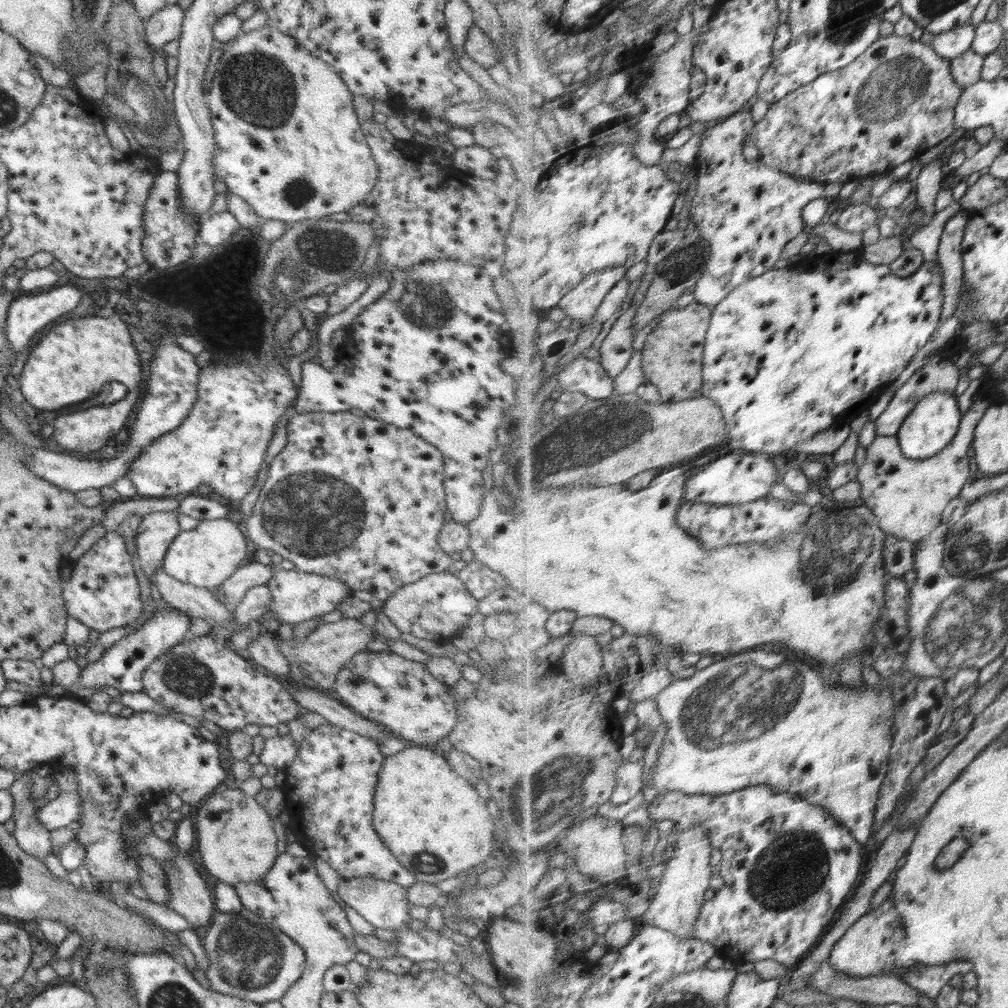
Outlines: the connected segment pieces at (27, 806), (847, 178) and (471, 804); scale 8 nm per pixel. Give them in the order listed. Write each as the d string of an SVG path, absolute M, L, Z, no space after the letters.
M24 772L17 775L17 779L9 788L14 801L15 828L12 835L28 856L34 856L43 862L48 854L51 854L53 845L50 841L50 831L37 819L37 808L31 799L31 784L30 776Z
M899 34L881 37L879 42L874 43L858 60L848 65L840 71L826 73L820 76L814 83L807 84L806 87L800 87L798 91L792 92L787 99L780 100L771 105L770 110L762 121L757 122L753 134L748 135L744 147L749 143L758 146L760 158L764 164L768 164L772 168L778 168L782 172L796 176L802 180L808 179L818 183L827 185L828 183L849 183L856 182L861 176L870 177L876 174L894 173L896 167L918 158L924 154L926 150L930 150L950 138L956 132L957 107L963 98L966 88L956 82L953 75L953 59L944 58L936 52L932 45L908 36L900 36Z
M407 746L402 751L394 755L388 755L385 757L383 767L379 772L377 783L374 793L374 810L372 826L376 829L378 836L383 840L383 843L390 849L394 858L415 876L416 881L422 881L423 883L437 884L437 882L446 881L449 878L456 877L462 872L469 872L470 868L474 866L477 870L484 867L487 868L489 859L497 853L497 850L502 848L502 840L500 838L500 823L496 818L496 824L494 820L490 818L488 814L488 808L486 808L486 802L480 800L480 796L476 794L476 789L465 778L462 778L453 768L450 763L445 759L443 753L435 747L427 746Z

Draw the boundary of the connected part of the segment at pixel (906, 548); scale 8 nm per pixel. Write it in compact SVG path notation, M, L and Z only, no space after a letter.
M888 533L885 540L884 556L886 570L896 578L902 578L906 572L916 568L916 543L909 540L896 540Z

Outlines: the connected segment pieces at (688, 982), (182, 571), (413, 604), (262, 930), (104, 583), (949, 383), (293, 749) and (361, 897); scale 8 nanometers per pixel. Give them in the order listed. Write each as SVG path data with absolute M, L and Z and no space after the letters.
M705 967L694 972L685 972L665 982L665 985L659 988L657 1000L664 1000L664 996L668 996L670 992L690 992L700 994L712 1005L727 1002L738 975L736 968L711 970Z
M228 518L201 520L198 527L180 531L166 551L163 569L174 580L192 584L196 588L214 590L220 587L252 554L252 546L236 523Z
M447 570L432 573L426 577L398 588L381 610L401 633L411 634L419 639L447 645L458 635L470 618L478 613L478 601L471 596L458 576Z
M243 906L240 912L235 913L223 913L215 909L211 922L212 924L207 927L202 945L209 960L205 974L211 988L215 991L238 996L242 1000L249 1000L261 1005L265 1002L272 1002L272 1000L280 1000L303 975L307 963L303 948L278 927L266 922L261 914L257 915Z
M106 531L86 553L70 564L70 580L62 583L62 599L68 616L86 625L92 635L121 629L130 622L134 626L142 613L142 600L132 562L124 539L116 531Z
M942 353L934 355L916 374L895 394L888 408L875 421L879 435L896 436L902 430L902 425L917 407L917 404L924 398L934 394L934 392L955 392L961 372L959 367Z
M293 734L267 736L262 753L258 755L260 762L267 767L275 766L277 769L284 769L295 759L298 745L297 737Z
M355 876L351 879L342 879L337 888L337 895L375 929L396 930L410 925L410 902L407 897L407 888L399 884L376 877L358 878Z

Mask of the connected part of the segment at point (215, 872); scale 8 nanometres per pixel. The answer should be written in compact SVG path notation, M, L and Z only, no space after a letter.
M221 787L212 792L193 810L192 818L195 832L198 832L198 848L202 864L219 882L224 882L227 885L234 885L237 882L254 882L263 878L274 865L274 860L279 853L276 849L276 833L272 828L273 820L267 810L258 804L255 797L242 792L239 788Z

